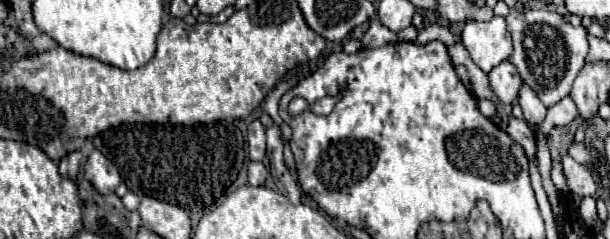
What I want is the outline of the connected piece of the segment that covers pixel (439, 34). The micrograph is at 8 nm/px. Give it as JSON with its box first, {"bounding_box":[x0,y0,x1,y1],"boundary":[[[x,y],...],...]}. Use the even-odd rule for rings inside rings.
{"bounding_box":[417,24,455,46],"boundary":[[[429,24],[429,26],[425,26],[419,32],[419,36],[417,36],[419,44],[427,44],[427,42],[433,42],[433,40],[441,40],[445,46],[451,46],[455,42],[455,38],[449,32],[449,28],[441,26],[441,24]]]}

